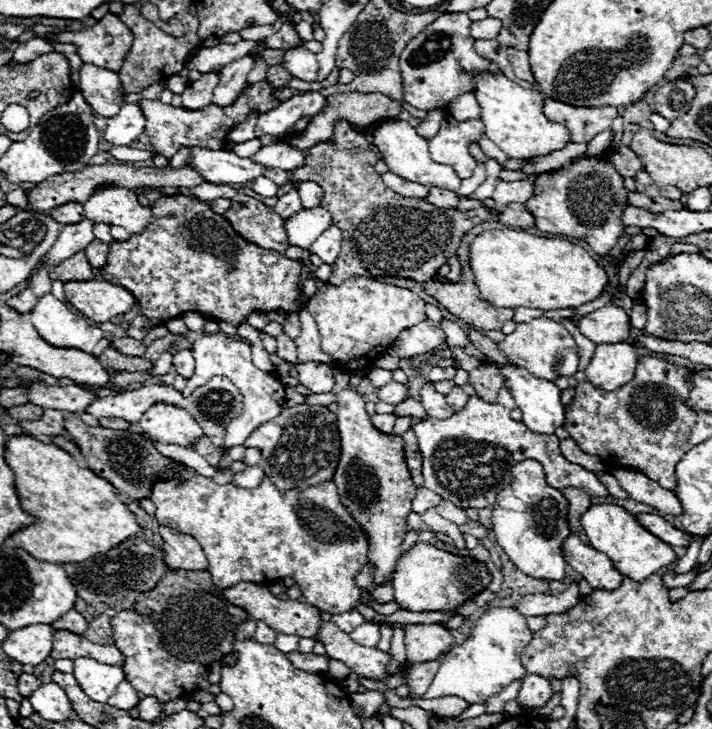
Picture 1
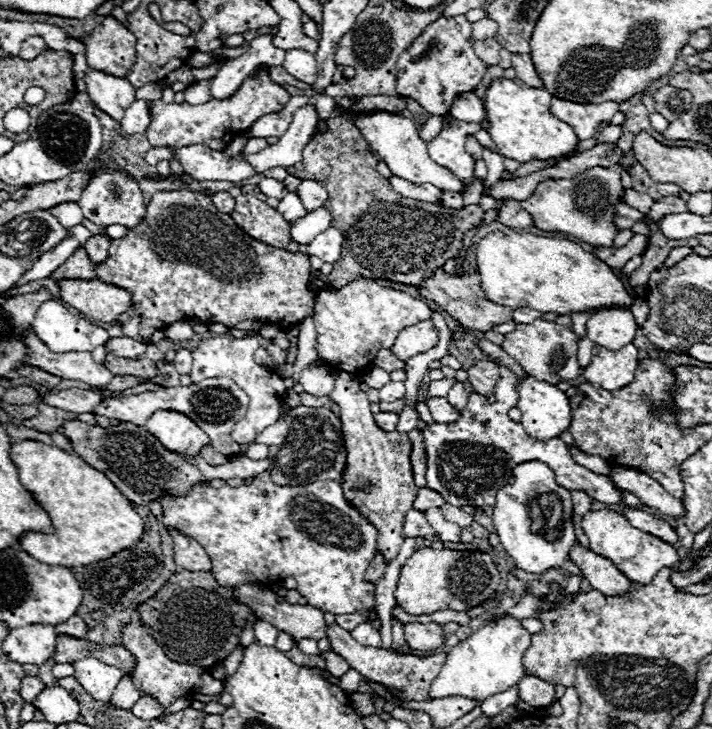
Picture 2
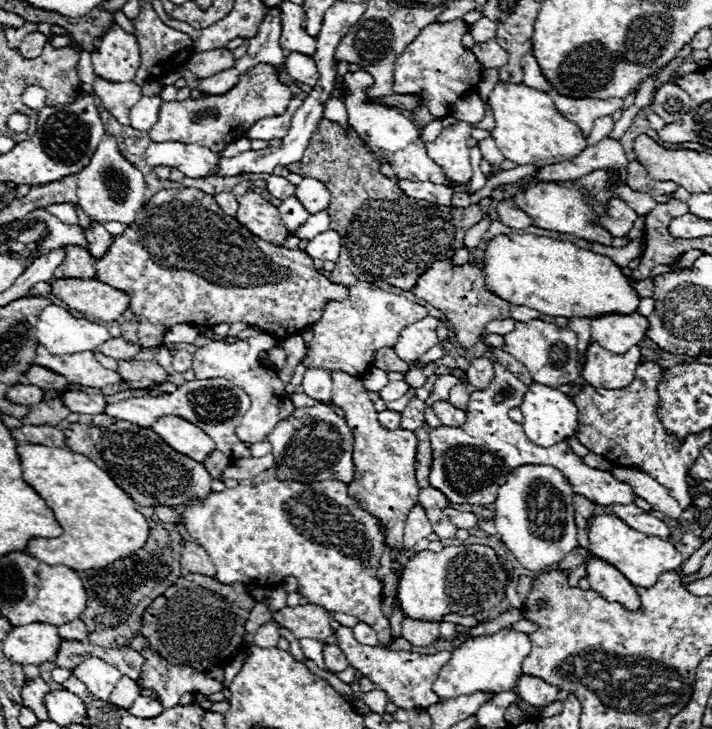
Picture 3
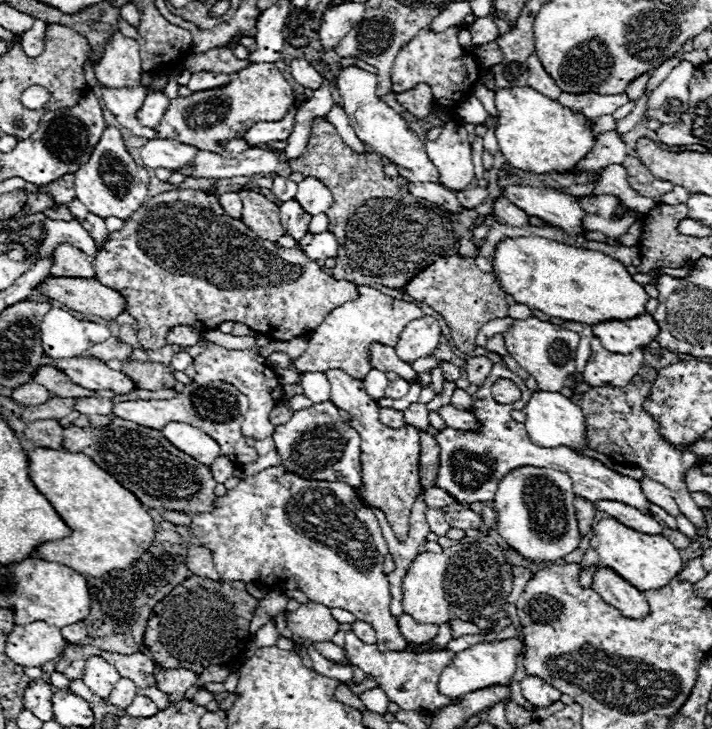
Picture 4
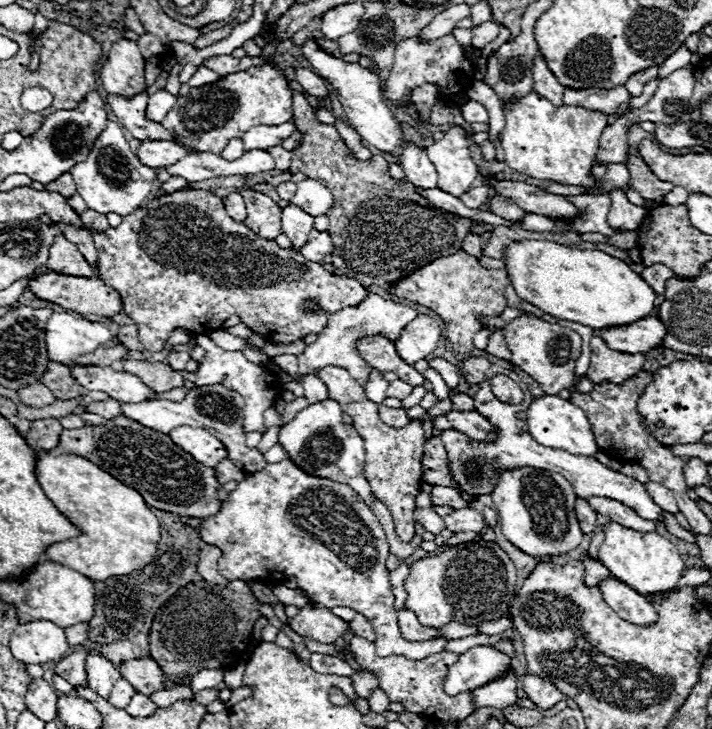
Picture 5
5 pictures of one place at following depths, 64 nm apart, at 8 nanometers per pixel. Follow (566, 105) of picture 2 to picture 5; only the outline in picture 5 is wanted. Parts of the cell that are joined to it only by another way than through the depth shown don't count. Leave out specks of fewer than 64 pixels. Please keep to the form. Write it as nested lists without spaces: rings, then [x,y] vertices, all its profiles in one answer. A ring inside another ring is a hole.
[[[626,86],[622,88],[586,88],[586,90],[574,90],[566,88],[564,92],[564,104],[568,106],[584,106],[588,110],[598,110],[604,114],[614,114],[616,108],[630,100],[630,94]]]

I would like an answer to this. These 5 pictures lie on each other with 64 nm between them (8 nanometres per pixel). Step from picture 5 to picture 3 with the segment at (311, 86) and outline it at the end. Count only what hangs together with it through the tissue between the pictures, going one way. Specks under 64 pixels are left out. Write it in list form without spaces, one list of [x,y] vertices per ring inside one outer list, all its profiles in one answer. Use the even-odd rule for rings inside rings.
[[[292,52],[288,58],[286,58],[286,70],[288,74],[300,82],[300,84],[306,84],[306,86],[314,86],[318,82],[318,68],[316,68],[316,62],[302,54],[302,52]]]

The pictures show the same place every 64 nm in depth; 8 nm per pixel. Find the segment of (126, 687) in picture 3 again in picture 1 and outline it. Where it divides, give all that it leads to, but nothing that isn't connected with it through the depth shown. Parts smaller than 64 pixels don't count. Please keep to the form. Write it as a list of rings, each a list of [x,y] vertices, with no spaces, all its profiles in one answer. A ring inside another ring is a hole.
[[[122,680],[122,684],[118,684],[114,696],[110,696],[108,704],[120,710],[130,710],[134,708],[138,702],[138,692],[132,688],[132,684],[128,680]]]

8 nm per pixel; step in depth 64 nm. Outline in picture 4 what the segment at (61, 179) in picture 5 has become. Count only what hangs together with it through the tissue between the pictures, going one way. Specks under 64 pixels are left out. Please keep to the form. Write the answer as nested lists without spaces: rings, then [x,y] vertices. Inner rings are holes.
[[[62,176],[62,180],[54,180],[54,184],[46,184],[38,188],[38,192],[52,194],[58,204],[68,204],[76,198],[74,194],[74,176]]]

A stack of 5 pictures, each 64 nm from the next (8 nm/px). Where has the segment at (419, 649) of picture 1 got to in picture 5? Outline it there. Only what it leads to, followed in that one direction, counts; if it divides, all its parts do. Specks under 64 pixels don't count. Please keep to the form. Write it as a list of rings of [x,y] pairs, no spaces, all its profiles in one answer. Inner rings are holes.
[[[406,608],[398,610],[398,622],[400,622],[400,632],[402,636],[406,636],[406,640],[414,640],[414,642],[422,642],[422,640],[430,640],[436,636],[436,628],[428,628],[422,626],[418,622],[418,616]]]

